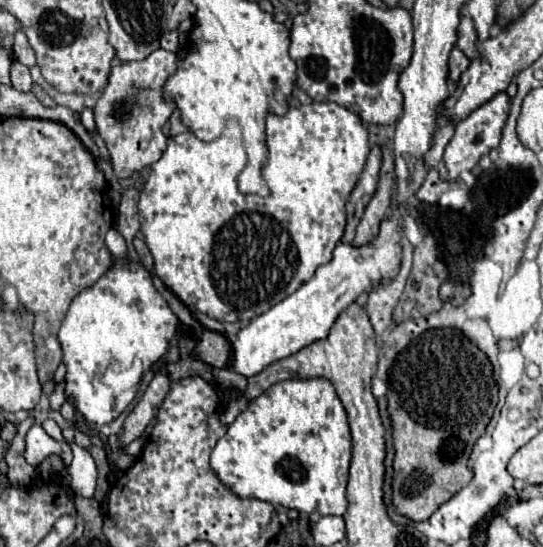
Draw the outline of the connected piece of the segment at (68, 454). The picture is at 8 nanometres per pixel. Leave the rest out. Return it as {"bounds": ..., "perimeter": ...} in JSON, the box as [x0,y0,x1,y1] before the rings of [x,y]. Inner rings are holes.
{"bounds":[25,425,73,467],"perimeter":[[[33,425],[25,436],[25,460],[31,466],[39,466],[45,458],[49,458],[51,454],[61,456],[65,467],[67,467],[73,458],[72,451],[68,444],[64,441],[57,441],[51,438],[45,430],[39,425]]]}

